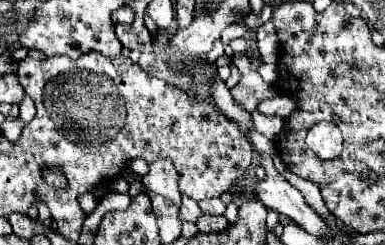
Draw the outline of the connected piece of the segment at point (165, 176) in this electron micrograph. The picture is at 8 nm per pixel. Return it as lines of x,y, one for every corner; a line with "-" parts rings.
158,159
150,163
150,171
144,175
144,193
158,193
180,205
180,191
178,191
178,171
172,161

